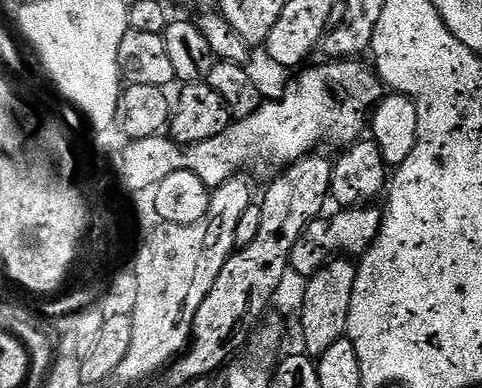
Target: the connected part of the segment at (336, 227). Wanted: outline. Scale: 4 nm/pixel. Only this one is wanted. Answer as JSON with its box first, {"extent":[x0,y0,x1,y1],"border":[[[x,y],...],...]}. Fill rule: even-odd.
{"extent":[290,205,382,277],"border":[[[363,205],[349,209],[335,210],[331,219],[319,217],[314,219],[300,233],[296,245],[290,254],[290,271],[293,274],[309,277],[317,273],[331,259],[338,257],[361,257],[374,244],[378,230],[382,228],[382,211],[374,205]]]}

